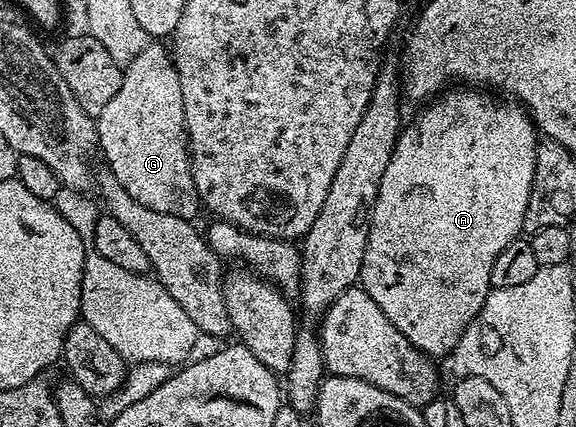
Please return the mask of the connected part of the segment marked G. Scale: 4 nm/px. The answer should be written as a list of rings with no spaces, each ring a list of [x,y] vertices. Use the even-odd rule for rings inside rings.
[[[150,41],[149,45],[143,48],[143,52],[139,52],[139,56],[135,56],[135,60],[131,60],[124,67],[119,92],[115,92],[115,96],[111,96],[107,108],[103,108],[101,115],[95,119],[97,123],[97,144],[100,153],[102,155],[105,153],[104,165],[111,172],[115,172],[119,184],[123,184],[123,188],[127,188],[127,192],[131,192],[131,196],[135,196],[135,200],[139,200],[139,204],[147,204],[147,208],[155,208],[155,212],[167,212],[171,216],[193,220],[196,219],[197,210],[199,211],[199,199],[193,179],[193,163],[189,160],[189,140],[185,132],[185,113],[183,112],[183,88],[179,88],[179,72],[173,63],[172,53],[166,47],[164,50],[161,46],[164,45],[160,41]]]

